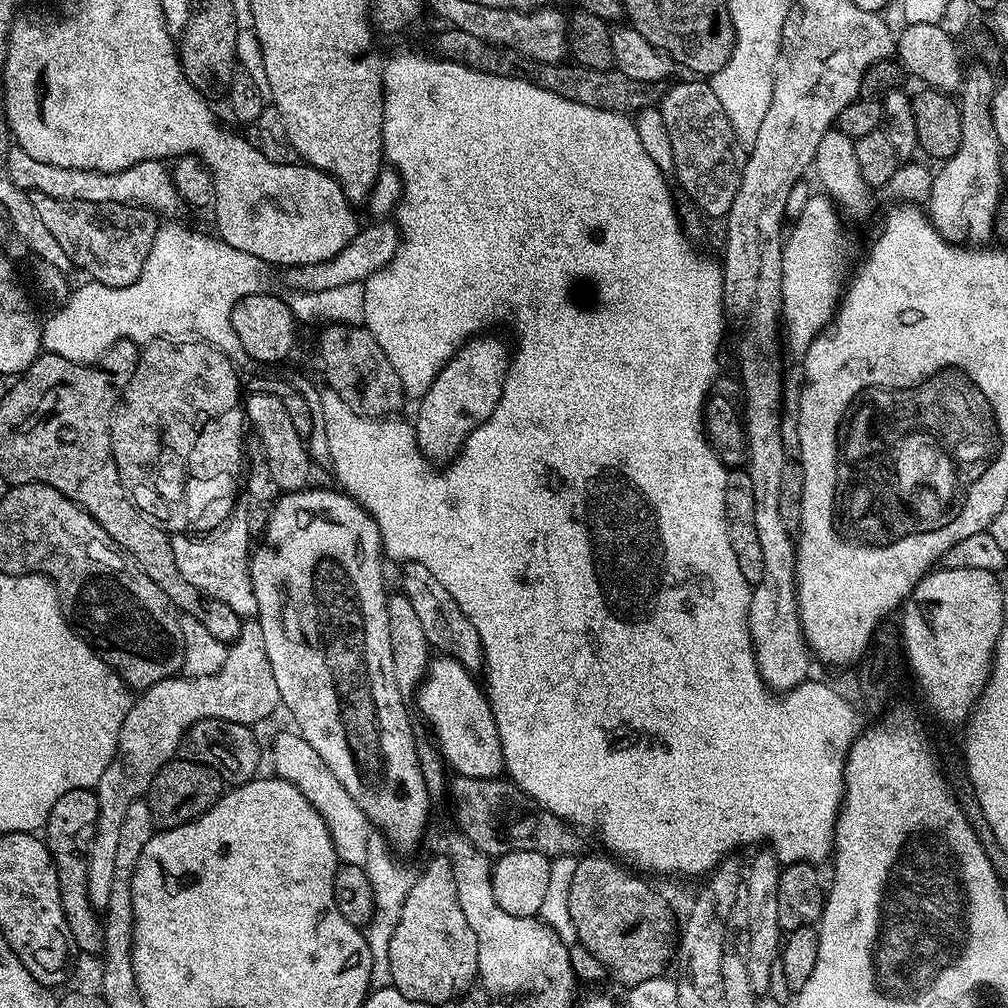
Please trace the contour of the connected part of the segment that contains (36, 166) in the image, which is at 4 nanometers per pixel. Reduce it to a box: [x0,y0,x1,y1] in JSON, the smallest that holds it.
[6,146,182,218]

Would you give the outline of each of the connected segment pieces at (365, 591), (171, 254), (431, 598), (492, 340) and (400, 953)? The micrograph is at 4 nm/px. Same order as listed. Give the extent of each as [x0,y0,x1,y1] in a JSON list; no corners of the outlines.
[[250,487,429,846],[56,222,266,364],[401,561,483,673],[416,334,510,461],[390,854,478,1006]]

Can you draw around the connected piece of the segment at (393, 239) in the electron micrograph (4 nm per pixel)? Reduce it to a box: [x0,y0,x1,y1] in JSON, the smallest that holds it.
[283,222,402,292]

